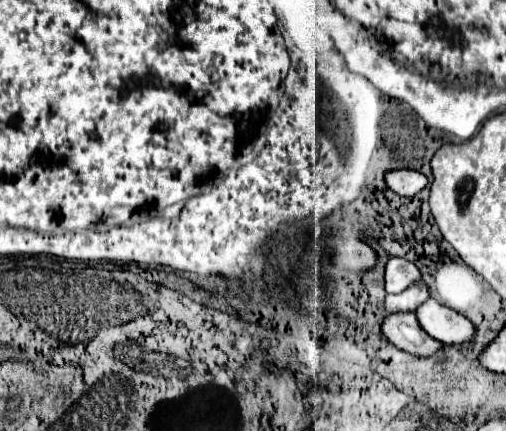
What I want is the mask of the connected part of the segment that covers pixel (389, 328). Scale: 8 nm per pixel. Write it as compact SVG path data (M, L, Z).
M396 314L396 316L386 316L382 324L382 332L386 338L400 348L406 354L412 354L416 358L434 358L438 356L446 344L430 338L418 324L416 314Z

